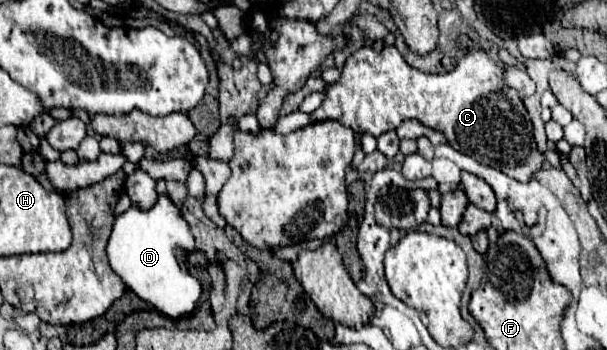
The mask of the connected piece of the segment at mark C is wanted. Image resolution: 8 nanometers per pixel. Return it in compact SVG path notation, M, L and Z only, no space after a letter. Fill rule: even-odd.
M385 46L383 50L375 48L359 48L353 52L343 66L341 80L325 88L327 100L311 114L311 120L339 120L343 126L359 130L363 134L373 134L375 138L381 136L387 130L395 130L403 120L419 120L423 126L429 126L433 130L439 130L447 136L447 142L455 146L455 150L463 154L471 154L477 162L483 162L487 166L495 166L503 174L527 182L537 170L541 170L541 164L545 156L537 150L537 144L533 140L533 128L529 114L523 106L523 100L519 98L515 88L509 88L503 82L503 66L489 58L485 50L471 50L467 52L455 66L455 70L447 74L425 74L415 68L411 68L395 46Z

